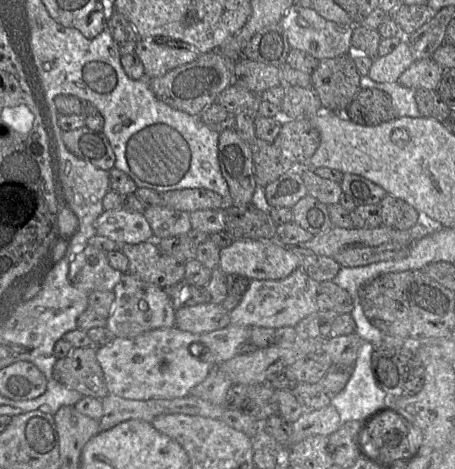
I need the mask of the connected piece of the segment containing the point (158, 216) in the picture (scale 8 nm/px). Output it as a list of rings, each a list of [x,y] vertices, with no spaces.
[[[156,205],[146,206],[143,214],[152,229],[153,240],[186,236],[192,229],[189,212]]]

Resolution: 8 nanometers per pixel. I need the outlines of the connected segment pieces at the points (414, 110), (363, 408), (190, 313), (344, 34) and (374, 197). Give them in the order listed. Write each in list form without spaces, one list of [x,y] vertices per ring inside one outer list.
[[[369,75],[361,76],[361,88],[377,88],[388,93],[398,116],[422,116],[415,99],[416,91],[402,85],[399,81],[392,83],[379,83],[372,80]]]
[[[362,341],[353,372],[346,386],[331,397],[330,404],[339,413],[342,424],[360,421],[366,414],[387,402],[387,395],[375,384],[371,370],[373,345]]]
[[[200,303],[182,306],[175,311],[175,327],[201,335],[223,329],[230,325],[230,312],[221,304]]]
[[[293,4],[282,20],[286,27],[283,28],[291,49],[304,51],[318,60],[333,58],[352,53],[352,35],[354,26],[351,24],[338,24],[320,16],[312,7],[304,8]]]
[[[351,173],[343,174],[340,186],[343,194],[352,198],[356,206],[378,205],[387,195],[382,187]]]

